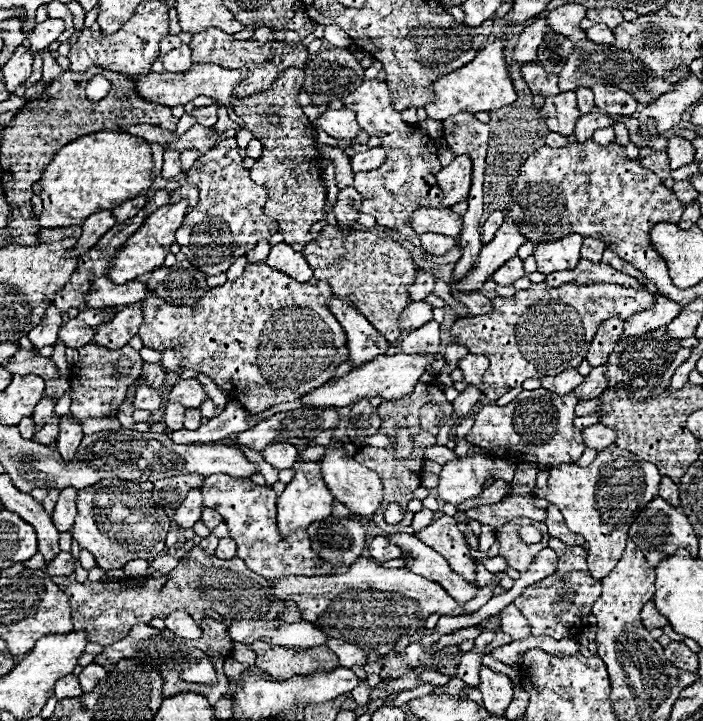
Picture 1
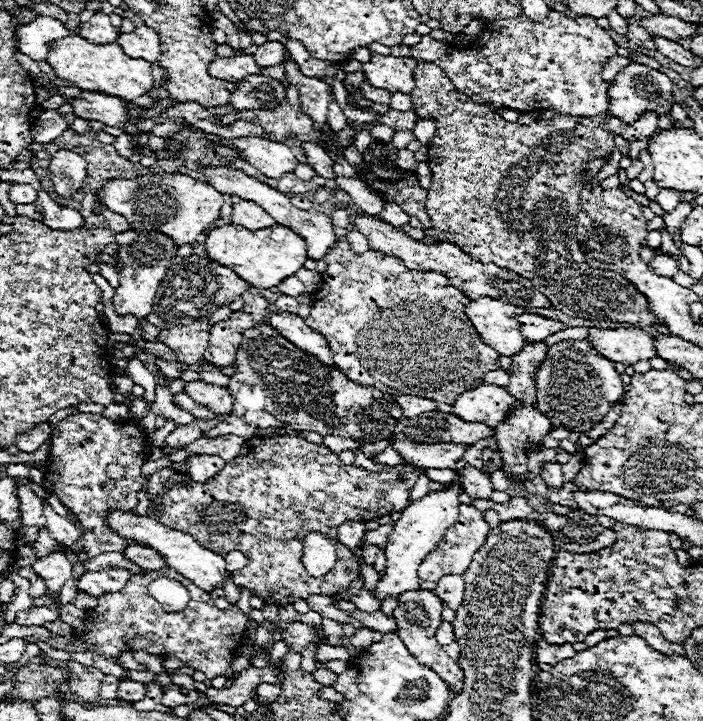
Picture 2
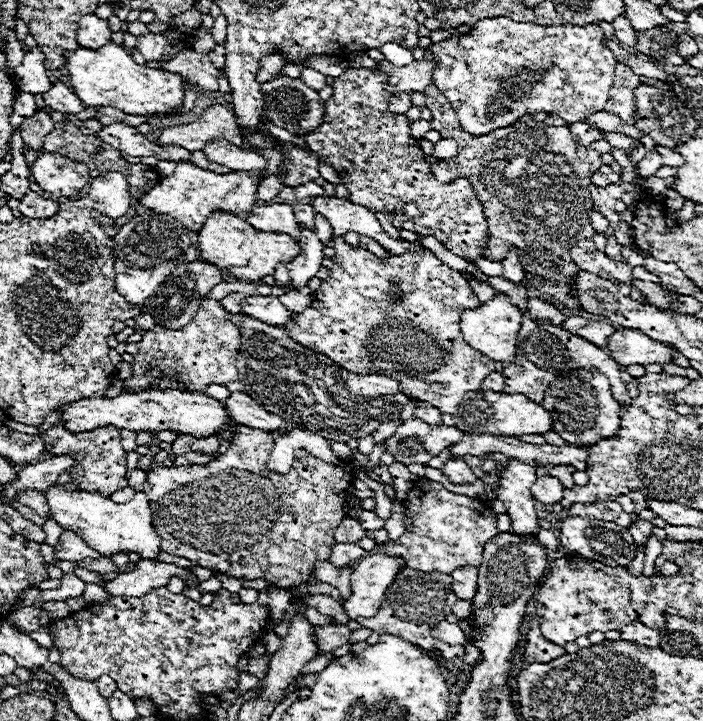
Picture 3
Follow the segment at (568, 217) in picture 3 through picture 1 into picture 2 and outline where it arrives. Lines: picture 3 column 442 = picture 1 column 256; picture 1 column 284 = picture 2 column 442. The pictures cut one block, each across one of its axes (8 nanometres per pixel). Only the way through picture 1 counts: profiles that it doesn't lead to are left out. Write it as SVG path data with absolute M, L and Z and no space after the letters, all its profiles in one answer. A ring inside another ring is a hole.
M420 62L414 70L414 80L416 80L416 90L412 92L412 104L414 104L414 112L420 118L432 118L436 122L436 134L430 142L430 150L428 150L428 166L432 170L432 184L428 190L428 200L426 200L426 214L432 220L432 228L426 230L426 238L422 242L426 244L440 244L440 242L454 242L458 244L462 250L468 250L474 258L480 258L482 262L496 262L496 266L504 266L508 270L516 270L516 274L536 282L536 288L552 302L552 306L556 310L562 310L568 316L576 316L576 318L586 318L586 320L612 320L612 322L630 322L634 326L652 326L652 324L660 324L666 326L664 320L656 318L656 314L648 308L648 298L624 276L616 274L616 272L602 272L602 270L594 270L584 262L584 254L576 242L576 230L574 230L574 220L576 220L576 210L580 208L580 190L582 190L582 168L584 168L584 158L590 156L600 156L606 152L612 152L614 148L614 134L608 132L604 128L606 120L612 118L610 112L606 114L598 114L598 116L570 116L570 114L554 114L552 120L536 120L532 124L516 124L516 122L506 122L502 120L496 112L492 112L486 104L478 104L472 98L468 98L466 94L458 92L452 82L448 80L448 76L444 74L444 70L436 64L430 62Z

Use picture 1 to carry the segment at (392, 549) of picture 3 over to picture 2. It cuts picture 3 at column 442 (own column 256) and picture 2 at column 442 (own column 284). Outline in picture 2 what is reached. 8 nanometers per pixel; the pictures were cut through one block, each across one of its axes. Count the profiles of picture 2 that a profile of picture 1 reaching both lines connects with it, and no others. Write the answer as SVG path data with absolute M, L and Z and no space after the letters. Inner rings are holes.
M460 504L460 518L456 524L452 524L444 538L440 540L440 544L432 550L432 554L428 554L428 558L424 558L424 562L420 564L418 576L420 582L424 584L422 588L426 590L434 590L434 586L438 584L438 580L446 574L464 574L472 562L472 556L482 548L486 536L488 536L490 528L488 524L482 520L482 512L478 508L474 508L472 504Z

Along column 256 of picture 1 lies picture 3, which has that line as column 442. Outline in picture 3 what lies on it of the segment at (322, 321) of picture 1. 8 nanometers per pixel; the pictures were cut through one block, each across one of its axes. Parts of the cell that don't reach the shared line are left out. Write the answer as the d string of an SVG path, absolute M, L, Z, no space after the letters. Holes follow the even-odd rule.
M342 236L332 238L336 250L330 278L324 280L314 292L312 306L296 314L296 326L286 326L288 334L302 346L318 350L332 358L338 366L354 374L384 374L400 380L402 392L412 400L432 402L442 414L454 414L466 392L480 390L482 380L494 372L494 360L476 352L466 344L460 330L460 314L472 306L480 306L468 282L444 266L432 252L420 250L416 254L378 258L376 254L350 246Z

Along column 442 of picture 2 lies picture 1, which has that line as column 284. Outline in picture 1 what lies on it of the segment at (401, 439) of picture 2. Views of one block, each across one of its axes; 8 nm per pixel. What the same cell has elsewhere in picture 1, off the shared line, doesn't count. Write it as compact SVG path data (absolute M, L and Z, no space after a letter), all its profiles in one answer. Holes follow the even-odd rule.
M276 444L276 446L268 446L268 450L262 452L264 460L268 464L272 464L274 468L282 470L282 468L290 468L296 460L296 446L284 446L284 444Z

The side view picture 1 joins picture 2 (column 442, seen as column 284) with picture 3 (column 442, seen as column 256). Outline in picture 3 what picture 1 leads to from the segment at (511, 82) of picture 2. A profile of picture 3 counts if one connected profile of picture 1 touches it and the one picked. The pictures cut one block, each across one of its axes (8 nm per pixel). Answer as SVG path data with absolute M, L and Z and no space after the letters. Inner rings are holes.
M500 16L476 22L470 34L460 34L430 44L428 48L424 48L424 56L428 60L434 58L434 84L456 110L456 116L460 118L464 130L474 136L482 136L496 128L510 126L526 114L558 114L568 124L572 124L586 120L594 112L602 112L610 98L608 92L612 88L616 66L616 58L604 46L604 38L606 36L598 24L540 26L534 22L514 22L506 16Z

